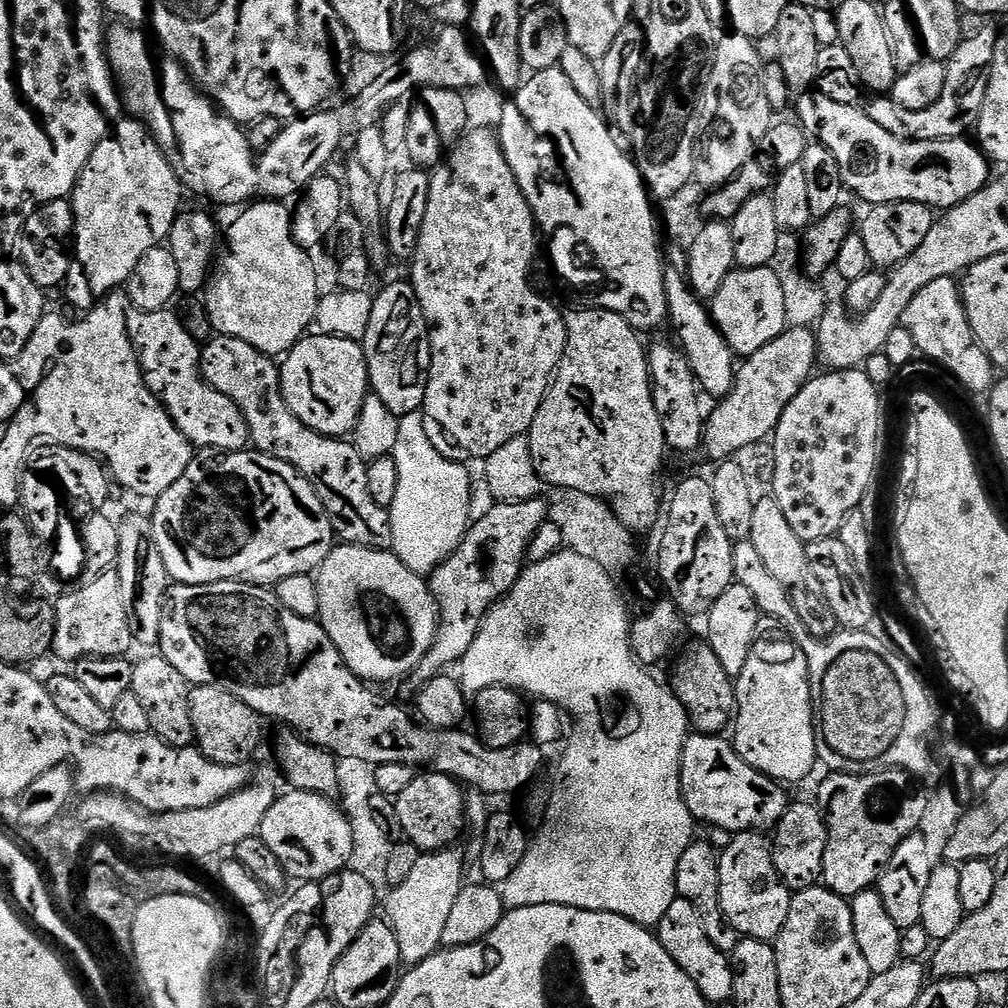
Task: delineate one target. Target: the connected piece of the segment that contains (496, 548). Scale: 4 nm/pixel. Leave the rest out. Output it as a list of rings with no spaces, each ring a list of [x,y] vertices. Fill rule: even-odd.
[[[544,498],[509,500],[491,506],[485,516],[477,515],[471,521],[460,545],[430,575],[430,587],[440,607],[440,629],[434,646],[420,663],[421,681],[441,675],[447,664],[455,665],[470,650],[488,611],[518,582],[526,567],[528,544],[549,519],[549,501]]]

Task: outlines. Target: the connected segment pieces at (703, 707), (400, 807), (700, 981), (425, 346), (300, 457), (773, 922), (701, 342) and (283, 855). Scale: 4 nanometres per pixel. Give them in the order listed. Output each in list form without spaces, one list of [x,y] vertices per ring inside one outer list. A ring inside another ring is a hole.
[[[706,642],[690,645],[679,658],[670,686],[682,702],[683,706],[689,712],[691,723],[701,732],[708,732],[712,735],[723,733],[724,728],[729,727],[731,718],[735,711],[735,683],[733,679],[726,674],[726,670],[722,667],[722,662],[718,656],[714,654],[714,650]]]
[[[431,770],[418,774],[402,790],[402,794],[395,797],[396,820],[405,832],[407,839],[421,850],[432,850],[437,846],[448,846],[456,836],[456,831],[464,824],[464,792],[459,780],[441,772]]]
[[[677,898],[670,902],[670,910],[666,910],[666,914],[662,914],[660,919],[658,935],[665,950],[672,955],[674,962],[682,966],[682,970],[686,970],[686,974],[696,983],[709,1005],[716,1006],[723,1000],[733,999],[732,991],[736,979],[732,973],[729,953],[723,952],[718,946],[714,946],[714,942],[710,942],[706,926],[702,926],[702,918],[689,900]]]
[[[409,281],[394,282],[375,295],[370,323],[362,341],[369,387],[373,395],[385,402],[397,417],[419,411],[423,407],[432,357],[429,334],[430,325]]]
[[[213,335],[212,339],[201,347],[200,350],[200,375],[204,381],[218,394],[226,394],[234,406],[246,418],[248,439],[251,447],[258,452],[265,452],[298,470],[314,486],[318,498],[322,498],[322,506],[326,506],[326,514],[330,514],[332,531],[345,544],[357,544],[363,548],[391,549],[391,518],[389,509],[378,506],[370,494],[368,481],[369,461],[362,454],[358,454],[356,445],[344,438],[324,436],[320,432],[310,430],[286,406],[284,395],[280,389],[280,369],[277,361],[266,353],[260,352],[250,342],[242,342],[233,336]]]
[[[760,830],[735,833],[730,844],[720,852],[720,905],[725,918],[739,930],[741,937],[775,941],[782,926],[786,926],[786,914],[790,914],[793,895],[793,889],[785,884],[774,866],[771,839]]]
[[[669,247],[664,265],[664,281],[666,282],[666,302],[668,303],[667,323],[676,331],[675,339],[678,347],[690,362],[690,370],[694,370],[696,382],[705,393],[715,398],[722,398],[731,390],[736,381],[738,357],[731,346],[722,338],[718,326],[712,321],[709,305],[701,300],[700,295],[692,288],[688,280],[688,254],[680,247]]]
[[[288,790],[285,796],[284,793],[277,795],[274,806],[270,806],[266,818],[262,818],[262,826],[258,835],[266,842],[266,846],[270,846],[270,850],[274,850],[274,854],[281,864],[289,869],[297,868],[298,871],[305,872],[308,875],[305,877],[308,878],[333,876],[353,859],[351,820],[345,815],[343,807],[335,799],[319,796],[316,792]]]

